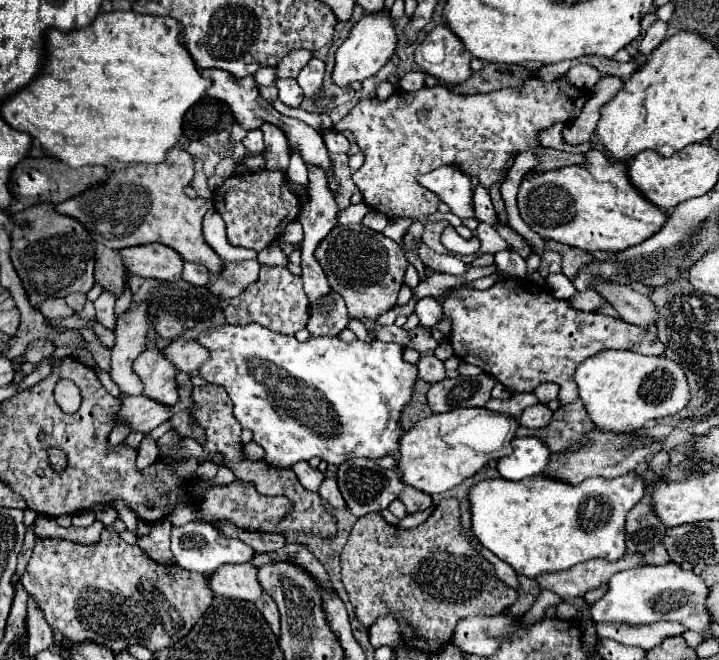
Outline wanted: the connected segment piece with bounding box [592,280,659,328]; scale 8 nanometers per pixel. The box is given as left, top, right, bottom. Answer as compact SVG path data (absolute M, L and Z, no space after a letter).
M597 280L592 289L607 298L607 302L613 304L625 322L639 324L643 328L653 328L657 324L659 312L649 296L609 280Z

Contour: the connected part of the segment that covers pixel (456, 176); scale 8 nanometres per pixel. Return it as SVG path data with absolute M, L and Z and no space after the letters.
M453 166L437 168L419 178L421 186L431 192L437 192L445 204L449 204L451 212L461 216L461 219L474 218L472 205L471 180L467 174L459 172Z

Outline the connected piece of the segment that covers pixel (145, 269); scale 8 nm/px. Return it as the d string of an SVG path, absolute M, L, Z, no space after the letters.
M145 244L121 250L125 268L131 276L179 282L183 274L183 258L165 244Z

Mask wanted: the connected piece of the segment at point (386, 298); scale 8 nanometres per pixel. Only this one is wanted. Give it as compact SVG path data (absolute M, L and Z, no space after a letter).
M361 224L335 226L317 248L317 260L323 266L331 288L345 298L351 318L375 320L397 306L397 292L403 284L409 260L401 246L383 232L369 230Z

